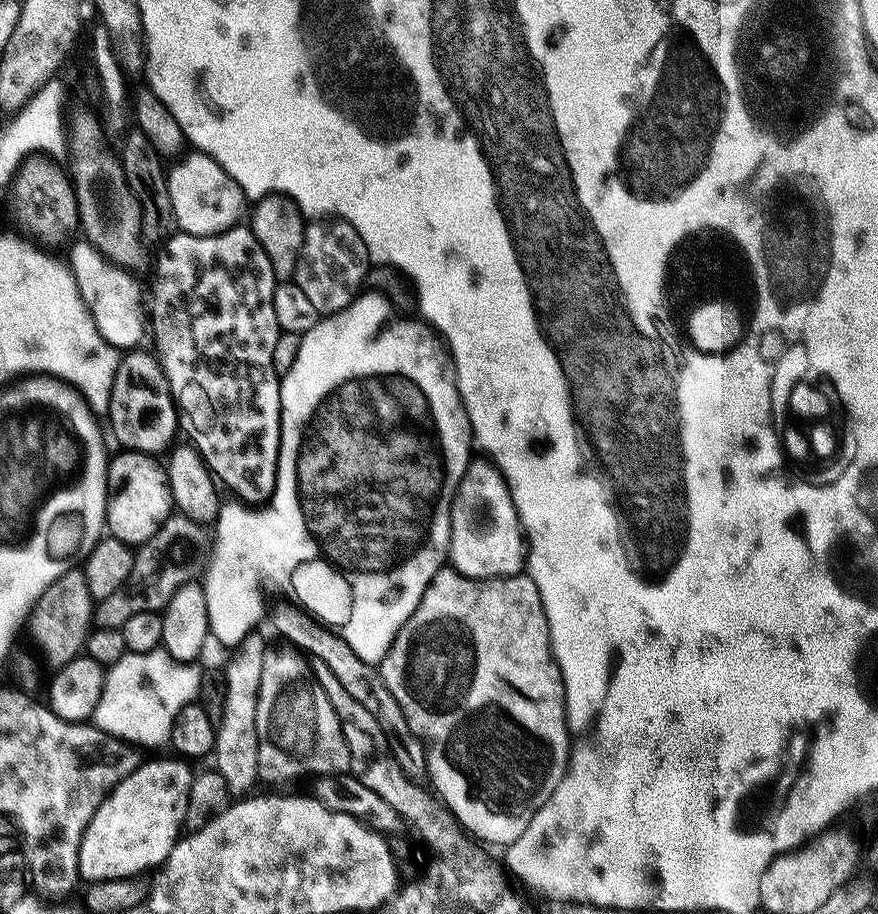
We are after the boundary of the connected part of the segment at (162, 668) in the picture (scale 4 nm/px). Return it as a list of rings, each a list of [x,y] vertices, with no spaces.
[[[163,647],[155,648],[146,654],[125,652],[118,664],[111,665],[105,671],[102,698],[98,698],[98,706],[94,706],[94,714],[90,717],[91,723],[113,740],[122,740],[141,749],[160,748],[163,744],[165,747],[172,738],[174,718],[178,718],[180,711],[200,695],[202,672],[192,667],[196,666],[176,660],[169,652],[165,652]]]

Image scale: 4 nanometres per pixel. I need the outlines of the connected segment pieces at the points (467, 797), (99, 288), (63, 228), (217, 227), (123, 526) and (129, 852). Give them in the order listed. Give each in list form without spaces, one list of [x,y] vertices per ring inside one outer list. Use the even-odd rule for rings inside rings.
[[[451,566],[441,568],[438,574],[434,574],[430,586],[426,586],[426,594],[422,594],[414,614],[410,614],[402,630],[398,630],[386,658],[378,667],[380,677],[386,682],[390,694],[394,694],[398,706],[402,706],[402,714],[406,714],[410,730],[424,743],[426,772],[427,775],[433,776],[431,787],[438,793],[439,799],[477,841],[485,840],[488,844],[501,846],[513,844],[530,826],[530,822],[542,810],[542,806],[548,804],[554,790],[558,790],[558,786],[564,781],[564,773],[568,771],[570,759],[568,711],[564,709],[564,679],[552,653],[546,610],[542,606],[538,586],[534,586],[527,574],[475,580],[458,574]]]
[[[76,240],[69,247],[66,262],[83,300],[91,310],[91,316],[99,332],[108,344],[121,350],[135,349],[143,334],[142,294],[137,282],[127,269],[110,263],[91,243]]]
[[[34,154],[24,161],[15,180],[10,185],[12,216],[19,231],[37,245],[56,250],[59,244],[67,245],[77,231],[80,211],[76,209],[76,193],[69,177],[54,164],[47,155]],[[52,163],[52,164],[51,164]],[[49,244],[49,245],[46,245]]]
[[[189,151],[183,159],[176,163],[180,162],[181,164],[176,164],[173,168],[171,165],[166,172],[168,197],[172,203],[170,216],[171,219],[176,219],[175,227],[181,232],[195,236],[217,236],[226,230],[237,227],[241,223],[240,215],[244,212],[246,197],[243,190],[234,182],[234,178],[230,178],[230,174],[226,174],[226,170],[222,170],[222,166],[218,166],[218,162],[214,162],[214,158],[210,158],[204,152]]]
[[[120,450],[108,461],[108,505],[104,519],[114,539],[129,546],[145,544],[173,515],[174,505],[168,489],[168,473],[155,455],[147,452]]]
[[[145,759],[140,767],[129,772],[127,778],[104,799],[102,806],[98,806],[94,818],[90,818],[90,826],[80,848],[81,881],[121,880],[127,876],[138,876],[147,873],[147,868],[159,869],[168,859],[172,847],[180,839],[185,827],[188,795],[194,775],[193,769],[188,769],[189,765],[183,759],[172,759],[176,760]]]

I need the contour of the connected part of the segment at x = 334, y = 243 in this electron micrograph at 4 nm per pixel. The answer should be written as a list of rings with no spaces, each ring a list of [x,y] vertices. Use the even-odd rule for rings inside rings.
[[[316,218],[305,227],[294,282],[304,291],[316,313],[331,314],[340,312],[351,300],[356,299],[365,287],[364,275],[368,268],[368,251],[352,226],[344,220]]]

